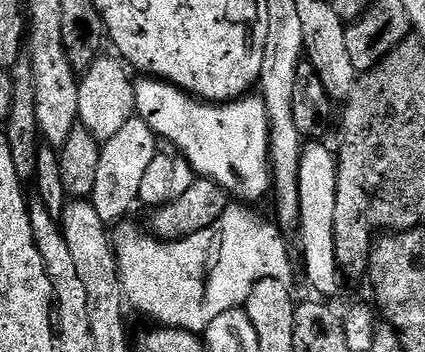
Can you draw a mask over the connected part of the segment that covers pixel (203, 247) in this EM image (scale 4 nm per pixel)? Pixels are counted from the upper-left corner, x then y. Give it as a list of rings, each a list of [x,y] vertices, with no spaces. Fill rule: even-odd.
[[[230,207],[225,211],[222,223],[215,228],[198,231],[184,241],[161,241],[155,235],[143,237],[138,226],[121,224],[117,228],[121,229],[114,233],[114,250],[127,304],[145,313],[157,326],[185,329],[187,333],[200,335],[210,327],[210,323],[214,323],[214,319],[218,319],[218,315],[241,308],[247,302],[250,291],[262,279],[291,282],[292,257],[288,254],[285,234],[279,224],[251,213],[248,210],[251,208],[240,208],[244,209]]]

